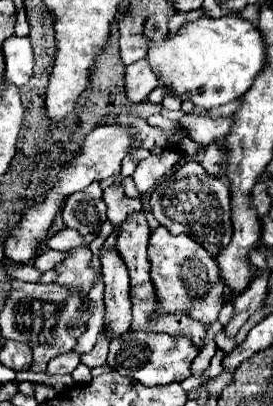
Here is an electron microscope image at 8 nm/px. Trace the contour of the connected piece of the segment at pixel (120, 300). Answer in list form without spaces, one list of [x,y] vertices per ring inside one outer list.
[[[100,249],[100,261],[102,261],[102,279],[104,279],[104,303],[106,303],[104,327],[110,331],[110,337],[118,337],[126,333],[132,323],[128,271],[122,259],[118,259],[116,249],[112,251]]]

